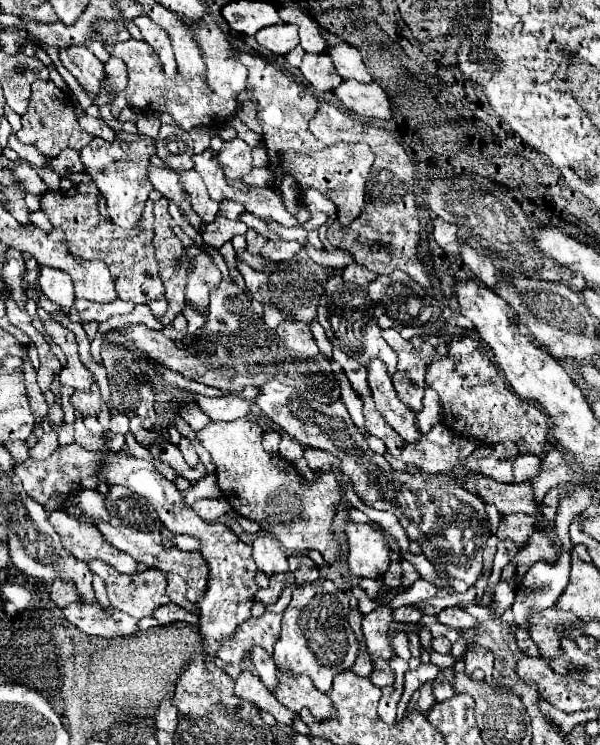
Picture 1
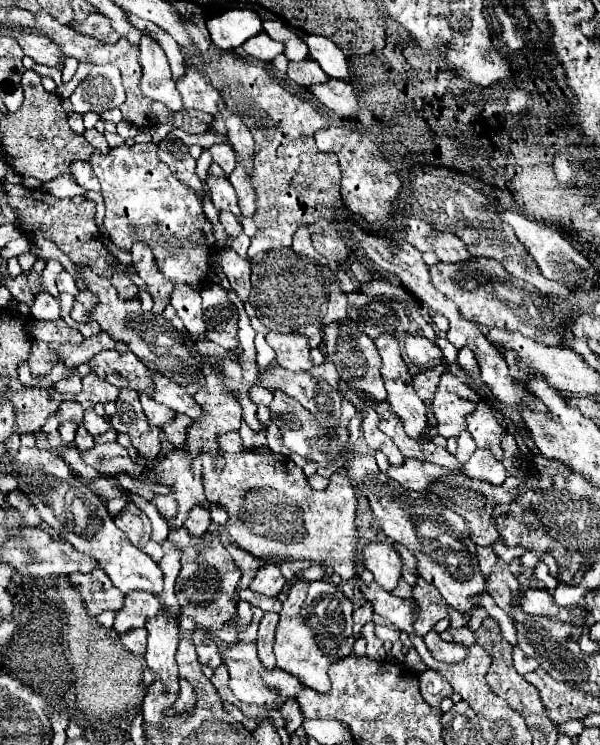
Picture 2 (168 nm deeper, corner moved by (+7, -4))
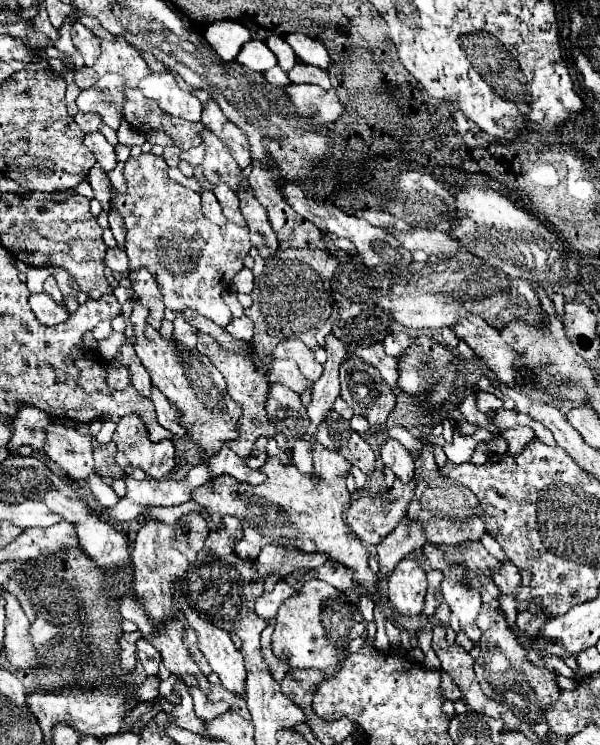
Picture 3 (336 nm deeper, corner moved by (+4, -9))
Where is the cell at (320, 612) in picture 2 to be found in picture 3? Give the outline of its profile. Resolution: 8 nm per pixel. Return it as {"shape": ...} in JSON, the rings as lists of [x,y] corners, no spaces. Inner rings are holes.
{"shape":[[[321,580],[305,582],[291,600],[283,602],[275,620],[271,640],[273,654],[287,662],[289,672],[297,668],[315,668],[327,676],[333,676],[339,670],[339,662],[343,660],[351,640],[359,638],[365,630],[365,620],[357,606],[349,602],[341,590]]]}

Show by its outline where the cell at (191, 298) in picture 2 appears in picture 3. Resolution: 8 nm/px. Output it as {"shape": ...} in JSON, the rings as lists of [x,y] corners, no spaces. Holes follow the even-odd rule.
{"shape":[[[177,312],[173,324],[175,324],[173,338],[179,340],[181,344],[185,344],[187,348],[195,348],[195,344],[197,344],[197,330],[185,320],[185,316],[181,312]]]}

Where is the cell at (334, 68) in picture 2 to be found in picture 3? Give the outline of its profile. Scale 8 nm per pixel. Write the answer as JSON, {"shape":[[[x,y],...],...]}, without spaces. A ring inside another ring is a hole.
{"shape":[[[287,34],[285,38],[287,38],[289,46],[295,50],[297,58],[301,62],[313,64],[313,66],[317,66],[321,70],[329,70],[331,56],[329,56],[327,48],[323,46],[323,42],[313,40],[313,38],[305,36],[305,34]]]}

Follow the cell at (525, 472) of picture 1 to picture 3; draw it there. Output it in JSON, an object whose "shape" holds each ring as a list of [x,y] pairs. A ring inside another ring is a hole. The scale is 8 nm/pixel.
{"shape":[[[523,426],[523,428],[511,428],[511,430],[503,430],[501,436],[507,440],[509,444],[509,450],[507,454],[519,454],[525,446],[525,442],[529,442],[535,434],[529,426]]]}

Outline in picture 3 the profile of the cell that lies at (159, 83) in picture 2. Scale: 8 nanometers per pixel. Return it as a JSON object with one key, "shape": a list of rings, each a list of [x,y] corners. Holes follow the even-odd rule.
{"shape":[[[151,72],[139,82],[139,90],[145,98],[155,100],[159,108],[171,116],[189,122],[201,120],[201,102],[191,92],[183,92],[171,72]]]}

